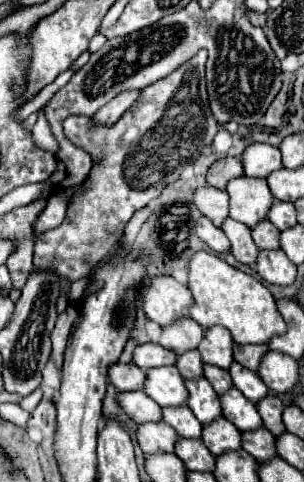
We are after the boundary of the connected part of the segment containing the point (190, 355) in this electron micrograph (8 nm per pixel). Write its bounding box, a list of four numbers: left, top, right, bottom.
[175,350,203,380]

